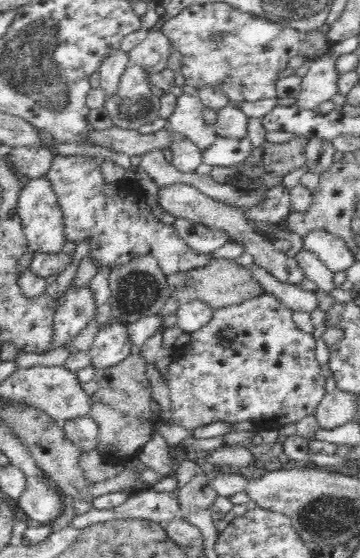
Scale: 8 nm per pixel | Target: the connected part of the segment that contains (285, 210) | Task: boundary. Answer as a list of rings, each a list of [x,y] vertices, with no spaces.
[[[278,183],[271,186],[266,193],[266,203],[261,208],[252,210],[247,215],[248,220],[272,225],[283,224],[292,213],[289,187]]]

